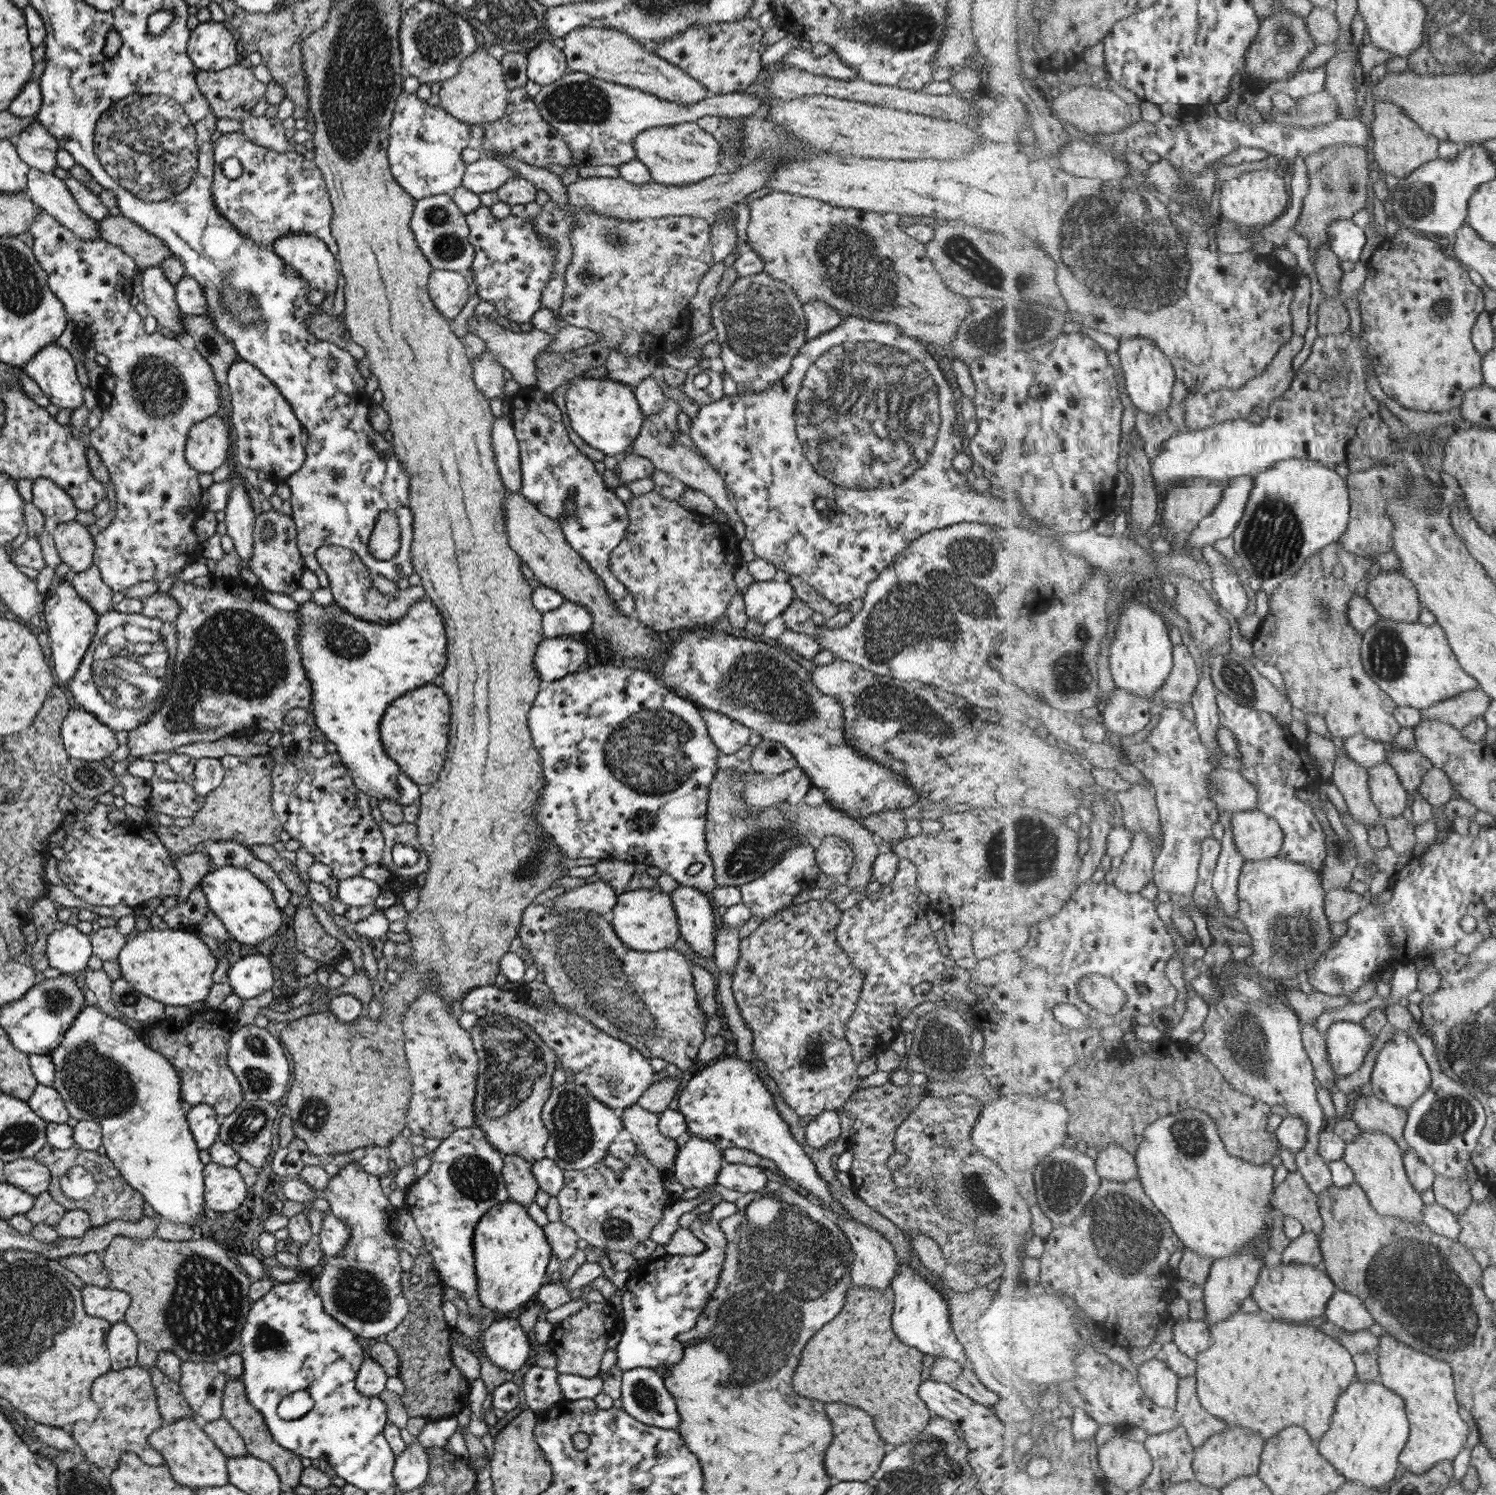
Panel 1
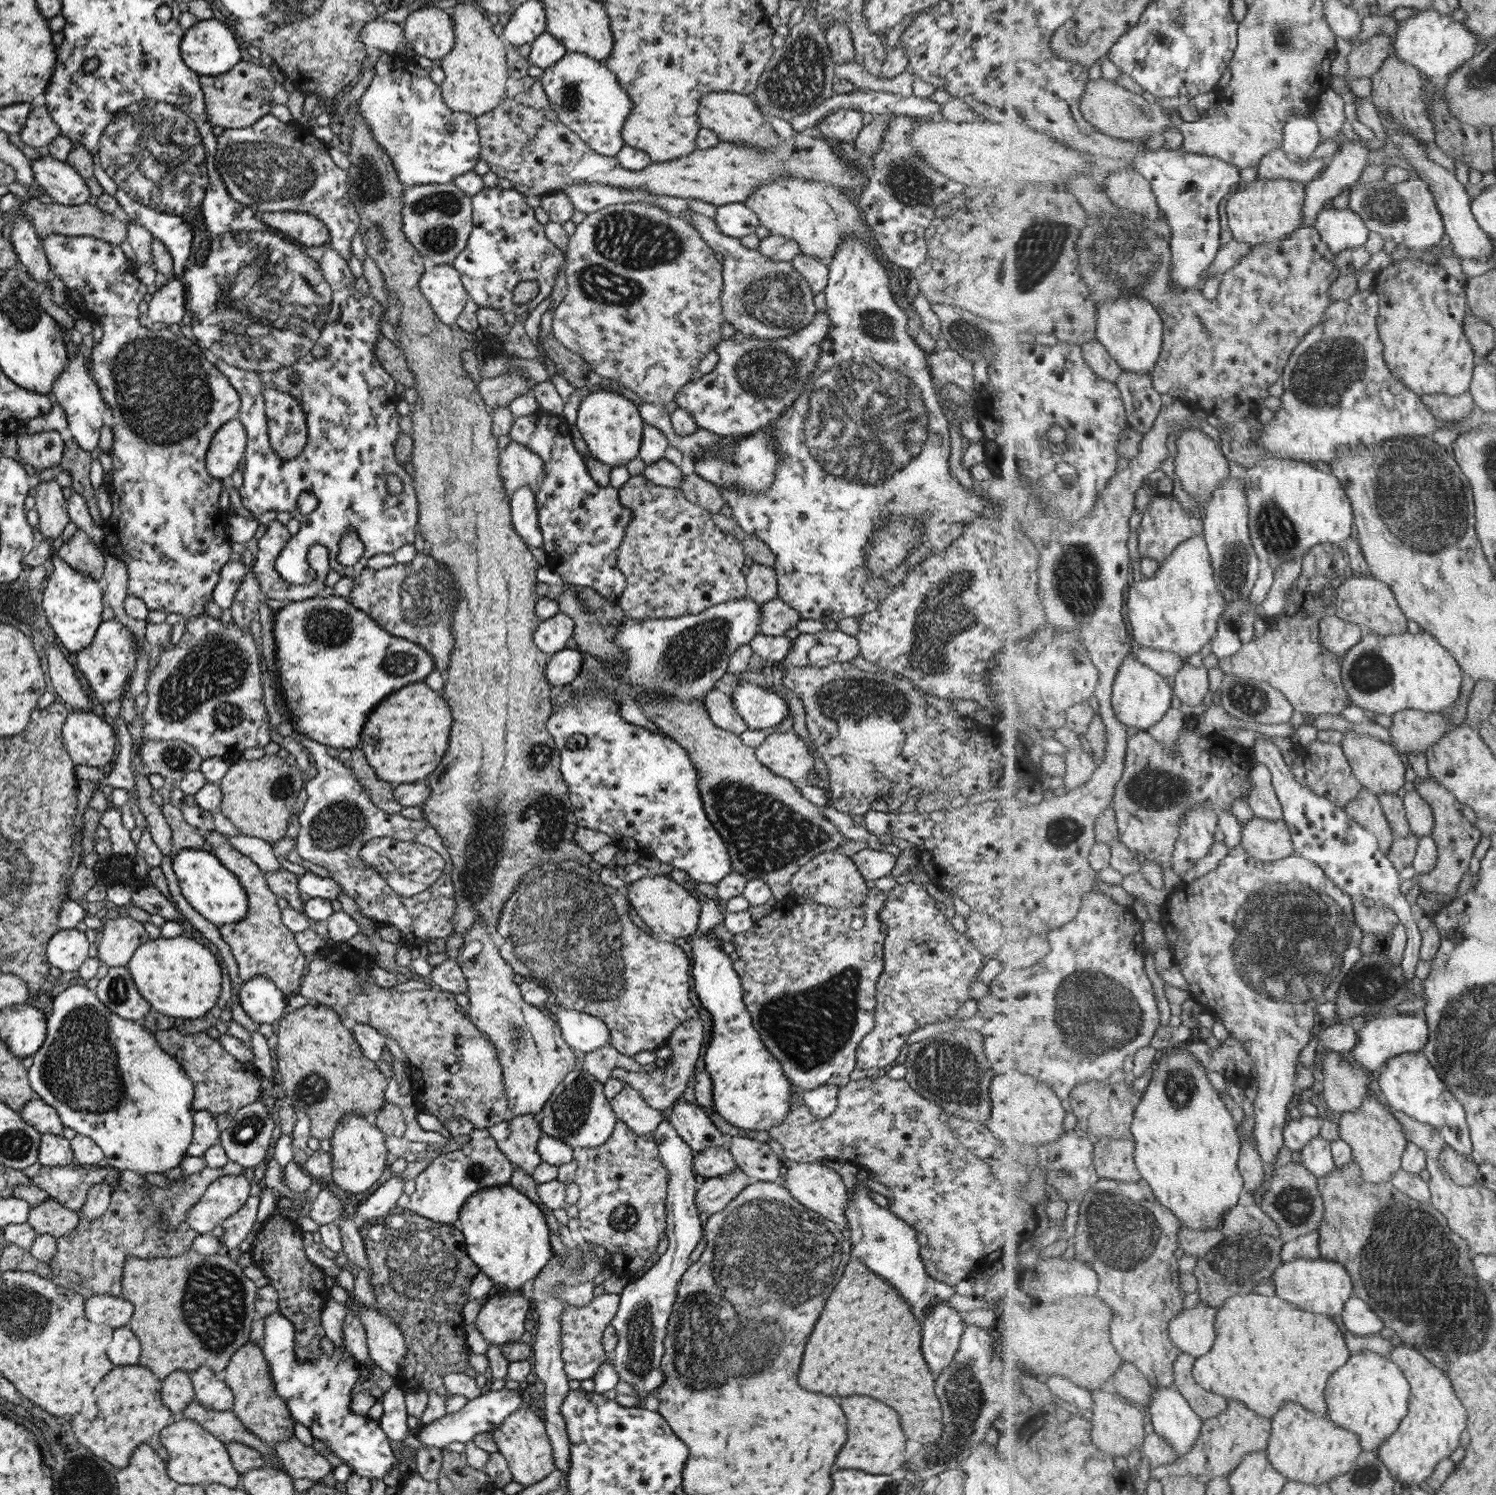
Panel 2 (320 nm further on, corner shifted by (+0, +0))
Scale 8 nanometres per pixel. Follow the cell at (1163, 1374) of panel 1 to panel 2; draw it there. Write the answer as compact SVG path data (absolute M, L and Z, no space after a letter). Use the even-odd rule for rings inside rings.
M1152 1388L1151 1405L1146 1410L1151 1416L1154 1432L1173 1445L1177 1457L1184 1458L1196 1446L1204 1421L1178 1389Z

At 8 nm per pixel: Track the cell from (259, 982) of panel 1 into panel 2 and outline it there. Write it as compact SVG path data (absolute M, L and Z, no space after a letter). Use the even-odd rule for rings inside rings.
M265 977L245 981L241 985L238 997L243 1012L258 1025L271 1025L284 1014L287 996Z

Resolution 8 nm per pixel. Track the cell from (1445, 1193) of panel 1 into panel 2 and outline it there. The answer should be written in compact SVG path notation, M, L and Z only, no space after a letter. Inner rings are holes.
M1451 1145L1443 1147L1440 1161L1458 1185L1471 1186L1479 1182L1478 1163L1475 1160L1470 1161L1465 1154L1455 1150Z

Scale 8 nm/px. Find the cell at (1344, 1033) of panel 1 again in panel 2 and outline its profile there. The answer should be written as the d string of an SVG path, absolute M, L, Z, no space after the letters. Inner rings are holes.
M1424 1012L1392 1013L1365 1021L1363 1028L1359 1030L1359 1043L1349 1056L1375 1076L1392 1058L1409 1052L1424 1051L1427 1043L1429 1043L1429 1023Z

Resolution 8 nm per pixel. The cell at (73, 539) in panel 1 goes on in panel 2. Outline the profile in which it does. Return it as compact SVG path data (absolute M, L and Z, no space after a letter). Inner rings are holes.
M53 478L39 483L32 495L35 499L34 509L39 515L39 532L48 541L57 538L69 522L62 488Z

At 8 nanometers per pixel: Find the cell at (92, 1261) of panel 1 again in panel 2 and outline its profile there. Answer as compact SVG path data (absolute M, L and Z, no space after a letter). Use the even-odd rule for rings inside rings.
M227 1161L217 1170L202 1168L199 1172L186 1175L179 1180L168 1180L166 1187L150 1183L146 1189L119 1183L110 1193L105 1212L96 1219L78 1217L73 1230L56 1238L56 1252L47 1263L51 1276L49 1280L80 1294L84 1299L97 1294L120 1296L119 1280L126 1256L142 1259L169 1258L191 1249L197 1234L186 1222L186 1212L201 1198L203 1188L217 1176L239 1175L244 1168Z

